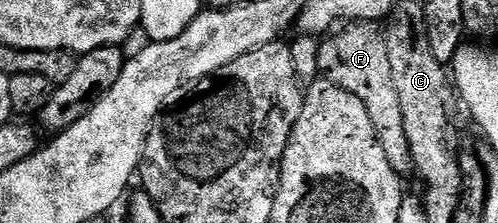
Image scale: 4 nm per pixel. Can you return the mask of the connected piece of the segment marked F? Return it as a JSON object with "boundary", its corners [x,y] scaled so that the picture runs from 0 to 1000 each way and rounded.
{"boundary":[[[755,94],[699,103],[671,175],[655,166],[641,202],[639,305],[665,372],[713,422],[737,480],[749,574],[759,592],[769,682],[787,758],[803,789],[831,758],[821,628],[809,561],[809,502],[797,395],[789,372],[779,188],[771,130]]]}

